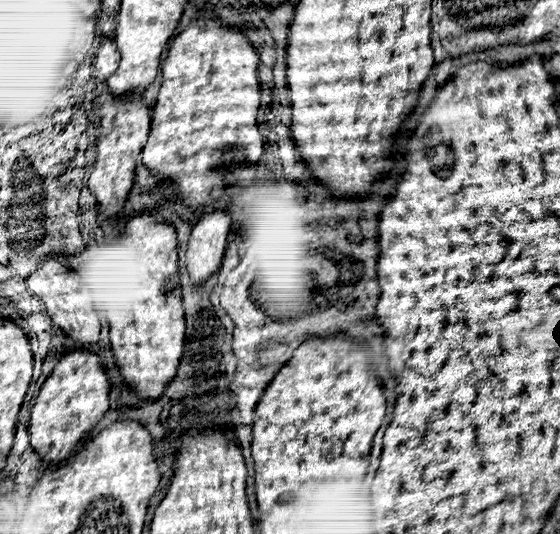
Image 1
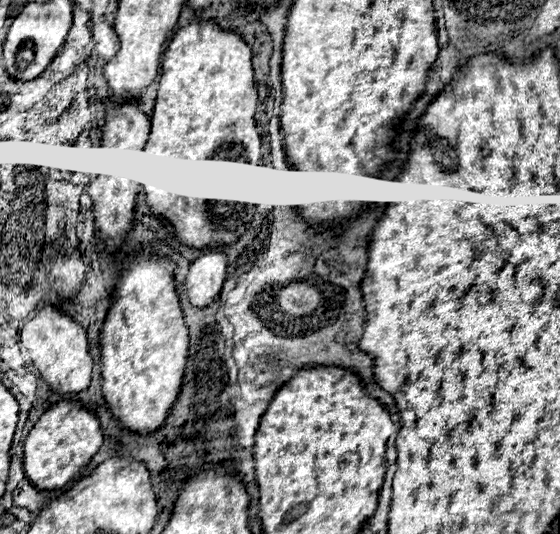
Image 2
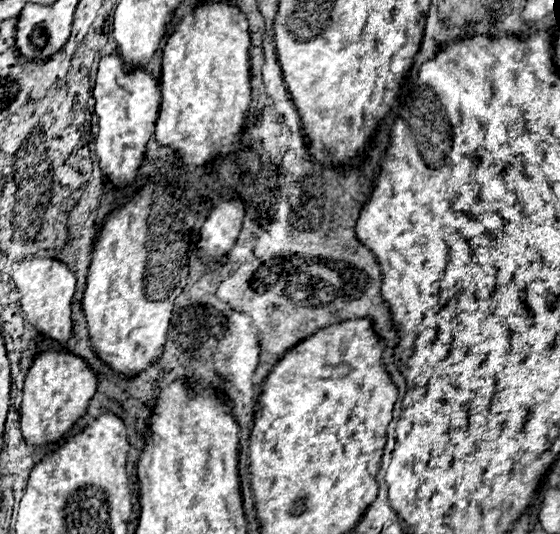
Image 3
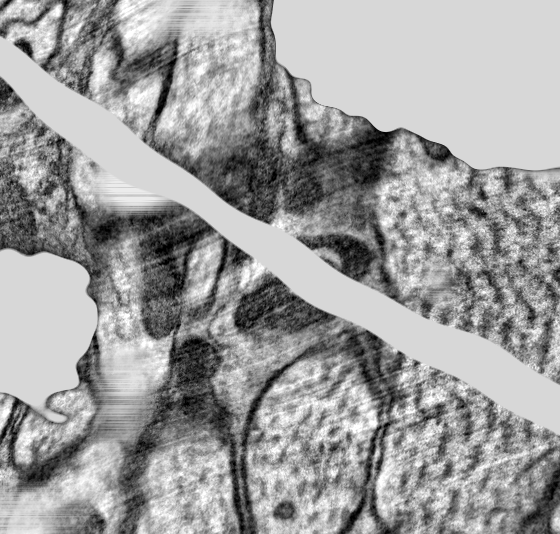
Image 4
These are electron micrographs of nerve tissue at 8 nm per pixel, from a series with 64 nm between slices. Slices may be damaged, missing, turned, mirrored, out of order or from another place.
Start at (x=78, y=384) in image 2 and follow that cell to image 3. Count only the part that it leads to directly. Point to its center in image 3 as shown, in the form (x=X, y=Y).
(x=47, y=287)

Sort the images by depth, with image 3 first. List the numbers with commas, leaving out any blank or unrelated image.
3, 4, 1, 2

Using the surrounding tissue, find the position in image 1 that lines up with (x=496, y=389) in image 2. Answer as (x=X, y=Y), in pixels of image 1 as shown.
(x=502, y=370)

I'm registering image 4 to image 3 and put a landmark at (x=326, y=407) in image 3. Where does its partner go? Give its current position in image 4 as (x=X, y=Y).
(x=311, y=420)

